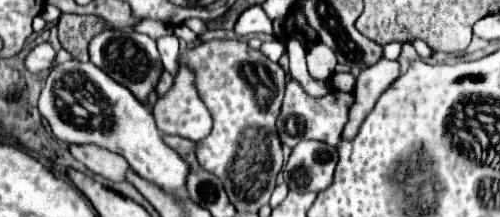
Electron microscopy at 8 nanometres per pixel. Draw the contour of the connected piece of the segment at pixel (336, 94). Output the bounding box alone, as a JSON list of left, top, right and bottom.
[276,78,354,148]

